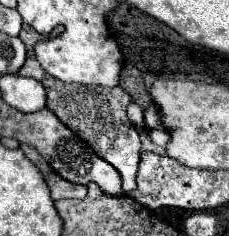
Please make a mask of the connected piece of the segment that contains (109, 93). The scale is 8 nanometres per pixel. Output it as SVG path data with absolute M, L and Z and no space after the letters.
M28 24L22 26L20 40L26 44L28 56L26 56L26 64L18 70L18 74L30 76L30 78L36 78L38 82L42 82L42 86L46 88L46 94L48 94L46 106L58 116L58 120L62 124L66 124L74 134L78 134L84 142L88 142L90 148L100 158L110 162L120 172L120 176L122 176L122 190L124 190L124 194L130 194L136 188L136 170L138 170L138 156L140 156L140 136L138 136L136 128L132 126L132 122L126 116L126 106L130 104L128 92L124 92L120 86L114 86L114 88L74 86L74 84L64 84L60 80L54 80L50 74L46 74L42 70L42 66L38 64L38 60L34 56L34 44L36 44L38 38L42 38L42 34L38 34Z

